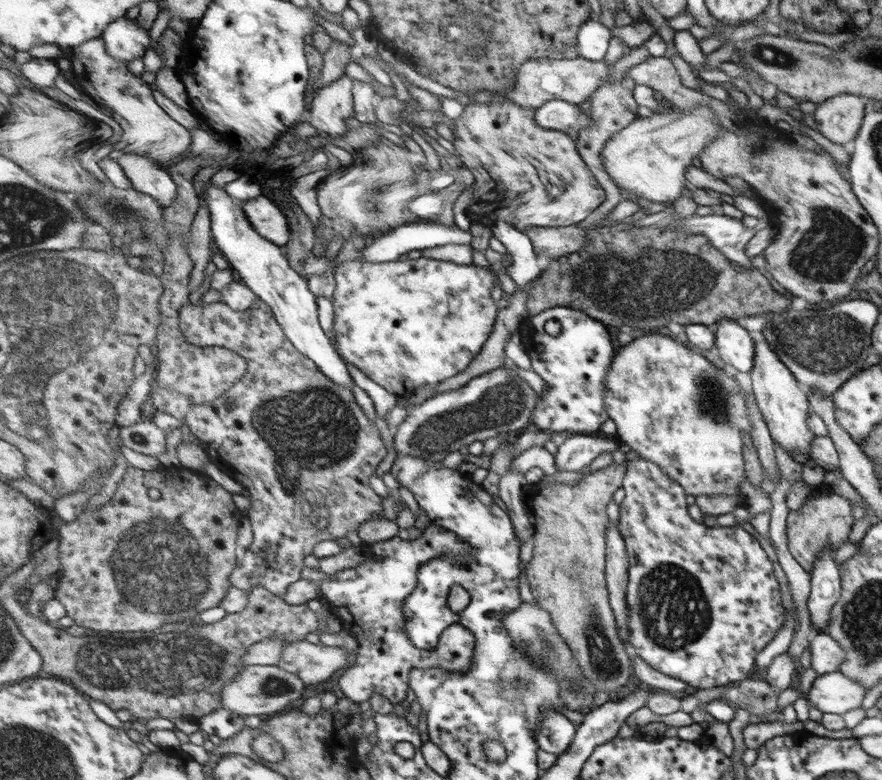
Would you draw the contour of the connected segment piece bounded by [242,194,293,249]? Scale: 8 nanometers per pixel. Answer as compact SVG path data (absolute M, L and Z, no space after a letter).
M262 194L249 202L243 202L242 207L250 216L254 227L266 238L286 249L293 235L292 225L285 212L270 196Z

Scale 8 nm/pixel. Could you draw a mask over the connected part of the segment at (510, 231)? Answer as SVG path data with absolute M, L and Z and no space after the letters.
M504 221L492 224L491 230L493 236L506 247L506 253L512 256L512 264L507 268L507 274L517 287L530 284L542 274L536 259L537 254L527 234Z

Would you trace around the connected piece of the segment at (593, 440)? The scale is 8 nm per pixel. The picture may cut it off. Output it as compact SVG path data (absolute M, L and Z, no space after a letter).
M572 435L557 446L554 460L558 470L574 472L588 466L602 452L611 453L617 448L619 445L607 436Z

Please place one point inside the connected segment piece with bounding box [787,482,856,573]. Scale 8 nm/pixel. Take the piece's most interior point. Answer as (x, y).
(826, 522)

